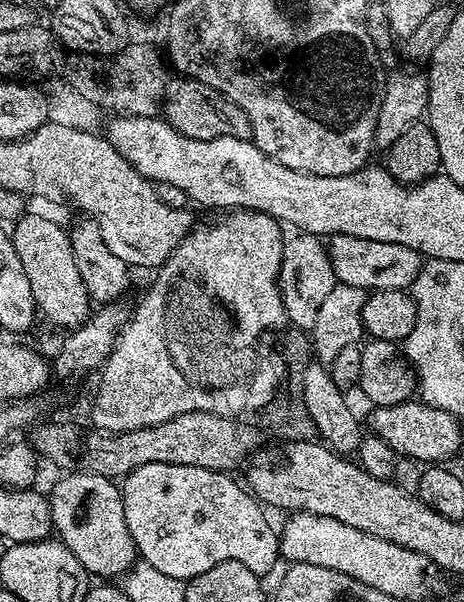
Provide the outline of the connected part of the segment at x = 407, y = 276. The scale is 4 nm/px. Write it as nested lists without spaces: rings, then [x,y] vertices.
[[[333,235],[326,240],[327,252],[338,282],[372,291],[407,291],[417,281],[425,262],[424,256],[409,245],[393,241],[369,241],[365,237]]]

